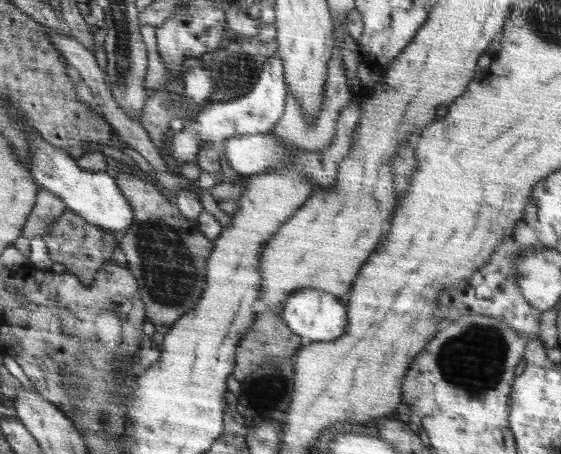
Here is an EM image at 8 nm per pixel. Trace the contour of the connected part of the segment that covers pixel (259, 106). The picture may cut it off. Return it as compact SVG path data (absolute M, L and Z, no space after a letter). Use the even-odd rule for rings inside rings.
M276 51L265 60L258 81L249 93L234 100L211 101L197 114L195 121L190 121L190 124L185 122L184 128L174 133L172 146L165 151L165 158L174 170L180 172L182 163L196 163L198 147L204 143L218 144L232 136L268 133L283 115L288 93L282 59Z

